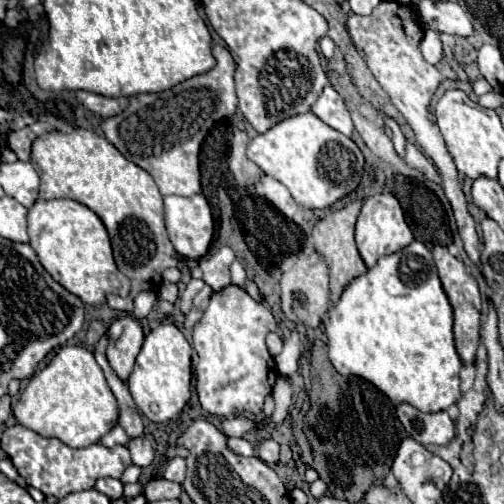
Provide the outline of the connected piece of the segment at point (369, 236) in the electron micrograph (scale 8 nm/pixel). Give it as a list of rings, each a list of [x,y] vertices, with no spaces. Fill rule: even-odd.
[[[383,191],[379,195],[369,197],[363,203],[359,219],[357,219],[357,227],[355,227],[355,243],[357,243],[359,255],[361,255],[361,259],[365,261],[367,267],[373,267],[379,257],[385,257],[385,255],[401,251],[411,241],[413,241],[413,233],[411,233],[409,225],[405,223],[403,209],[401,209],[401,205],[399,205],[399,201],[395,199],[393,193]]]

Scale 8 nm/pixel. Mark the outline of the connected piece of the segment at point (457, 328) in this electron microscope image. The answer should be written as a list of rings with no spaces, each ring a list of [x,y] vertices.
[[[435,247],[433,249],[433,259],[439,271],[439,279],[443,285],[443,291],[449,297],[449,303],[453,307],[455,323],[453,323],[453,333],[455,333],[455,347],[463,363],[475,363],[477,359],[477,349],[479,349],[479,315],[481,315],[481,293],[477,287],[477,281],[465,271],[463,261],[453,257],[445,247]]]

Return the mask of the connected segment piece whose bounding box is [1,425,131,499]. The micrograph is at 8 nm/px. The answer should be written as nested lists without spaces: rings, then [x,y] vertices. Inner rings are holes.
[[[23,425],[9,427],[1,437],[1,447],[11,457],[13,465],[17,465],[17,471],[25,477],[27,485],[57,499],[63,499],[73,491],[91,489],[99,477],[121,477],[121,473],[131,465],[131,455],[125,445],[107,449],[95,443],[91,447],[71,449],[59,439],[45,439]]]

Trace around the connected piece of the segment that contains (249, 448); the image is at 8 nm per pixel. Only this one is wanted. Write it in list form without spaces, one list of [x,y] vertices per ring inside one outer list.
[[[229,437],[229,439],[227,439],[227,447],[229,447],[233,453],[243,455],[243,457],[251,457],[251,455],[253,455],[253,445],[251,445],[247,439],[243,439],[243,437]]]

